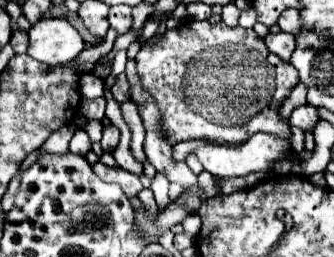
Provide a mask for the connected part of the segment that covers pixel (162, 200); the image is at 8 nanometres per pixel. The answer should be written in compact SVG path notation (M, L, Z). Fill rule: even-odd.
M157 172L155 177L151 180L150 189L153 191L157 205L160 207L169 205L171 201L168 194L169 185L170 182L167 177L159 172Z

